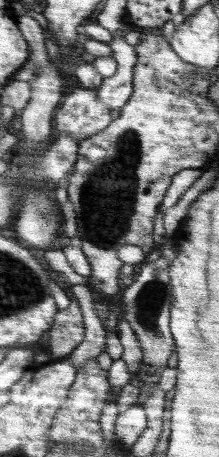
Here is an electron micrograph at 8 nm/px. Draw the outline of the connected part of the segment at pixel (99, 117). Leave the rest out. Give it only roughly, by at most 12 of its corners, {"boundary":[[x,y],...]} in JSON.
{"boundary":[[82,86],[63,96],[53,121],[80,143],[105,130],[110,108]]}

